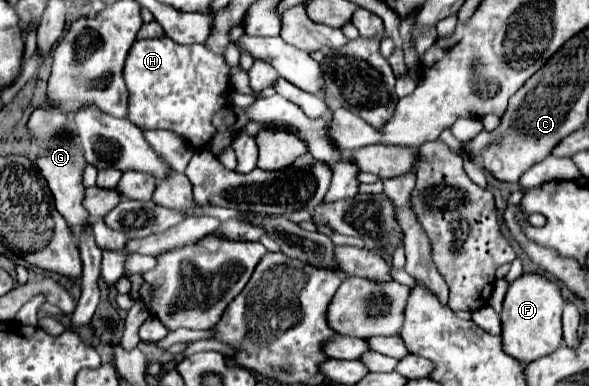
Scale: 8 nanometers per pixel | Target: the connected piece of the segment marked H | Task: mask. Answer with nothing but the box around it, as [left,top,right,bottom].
[124,36,228,148]

